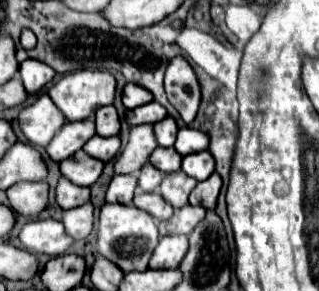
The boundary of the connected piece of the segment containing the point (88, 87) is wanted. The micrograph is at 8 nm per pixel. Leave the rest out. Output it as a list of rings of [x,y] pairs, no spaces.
[[[74,71],[64,75],[48,89],[54,105],[68,121],[82,121],[96,113],[98,107],[112,105],[116,79],[108,71]]]

